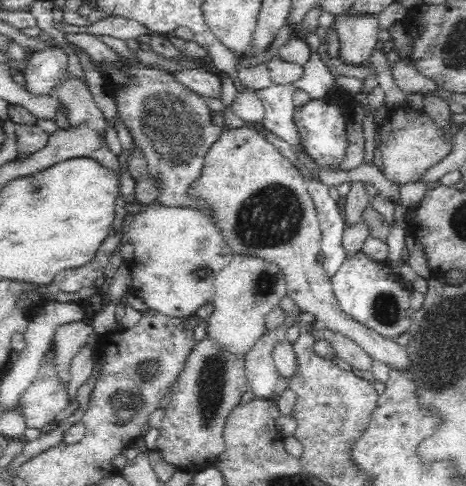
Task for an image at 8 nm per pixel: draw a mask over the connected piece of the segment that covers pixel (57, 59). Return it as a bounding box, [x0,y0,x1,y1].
[24,47,67,96]

